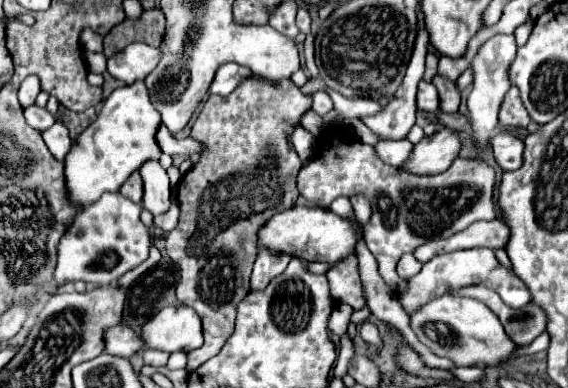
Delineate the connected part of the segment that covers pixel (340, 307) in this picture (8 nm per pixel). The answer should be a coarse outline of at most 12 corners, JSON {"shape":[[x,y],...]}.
{"shape":[[345,303],[334,307],[328,329],[344,335],[353,308]]}

